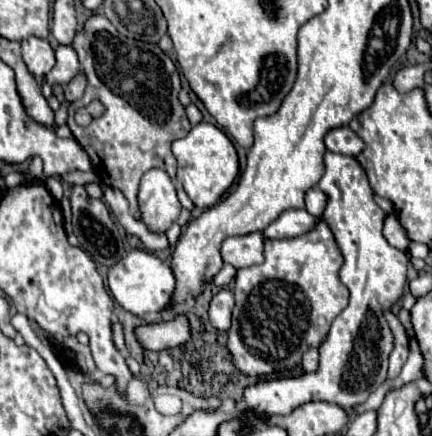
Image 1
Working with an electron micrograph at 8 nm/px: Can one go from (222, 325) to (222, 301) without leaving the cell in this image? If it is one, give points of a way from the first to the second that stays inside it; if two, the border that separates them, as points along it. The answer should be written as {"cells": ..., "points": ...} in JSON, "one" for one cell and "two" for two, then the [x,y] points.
{"cells":"one","points":[[224,313]]}

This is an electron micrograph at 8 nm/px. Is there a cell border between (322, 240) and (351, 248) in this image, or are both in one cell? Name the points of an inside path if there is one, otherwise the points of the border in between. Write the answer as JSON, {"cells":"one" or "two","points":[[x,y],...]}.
{"cells":"two","points":[[331,325],[343,312],[343,309],[347,307],[350,291],[343,285],[339,277],[343,262],[341,250],[329,225],[320,219]]}

